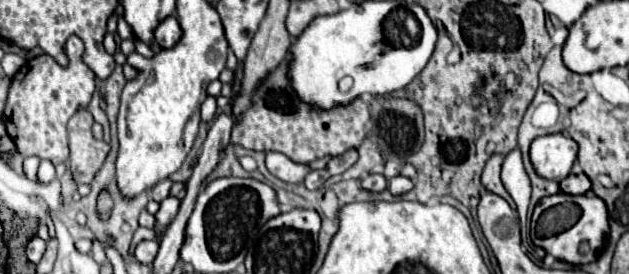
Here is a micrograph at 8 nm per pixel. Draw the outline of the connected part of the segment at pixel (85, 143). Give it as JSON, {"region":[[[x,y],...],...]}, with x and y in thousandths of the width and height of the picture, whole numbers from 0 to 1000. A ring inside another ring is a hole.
{"region":[[[127,398],[108,442],[111,493],[111,624],[124,675],[143,668],[153,624],[162,609],[175,529],[162,515],[162,464],[149,449],[140,398]],[[149,478],[149,493],[146,493]]]}

